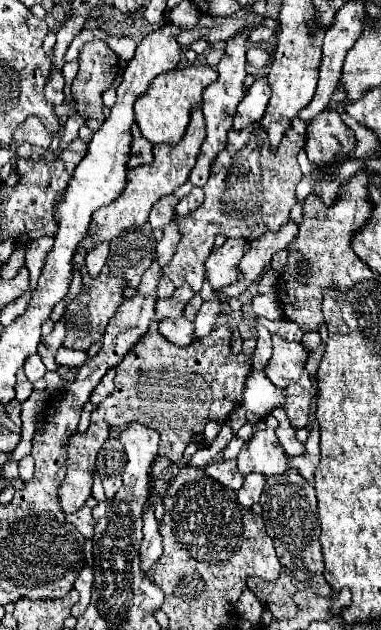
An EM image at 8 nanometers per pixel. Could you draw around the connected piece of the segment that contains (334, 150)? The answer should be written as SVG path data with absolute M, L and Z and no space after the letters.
M335 89L329 107L307 125L305 149L313 163L329 163L337 155L349 155L355 145L353 133L345 127L337 113L337 103L343 99L345 93Z

